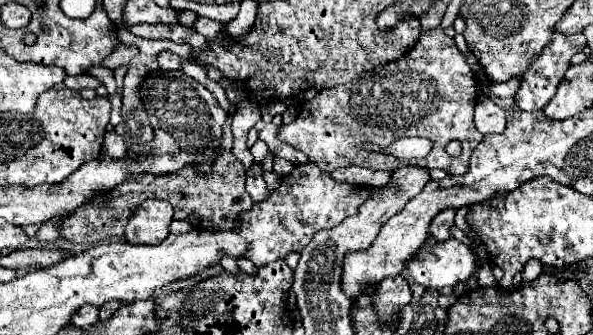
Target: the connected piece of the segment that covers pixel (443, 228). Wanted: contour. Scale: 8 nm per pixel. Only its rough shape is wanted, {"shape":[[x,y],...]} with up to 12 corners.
{"shape":[[444,209],[430,223],[430,233],[440,241],[450,237],[454,209]]}

